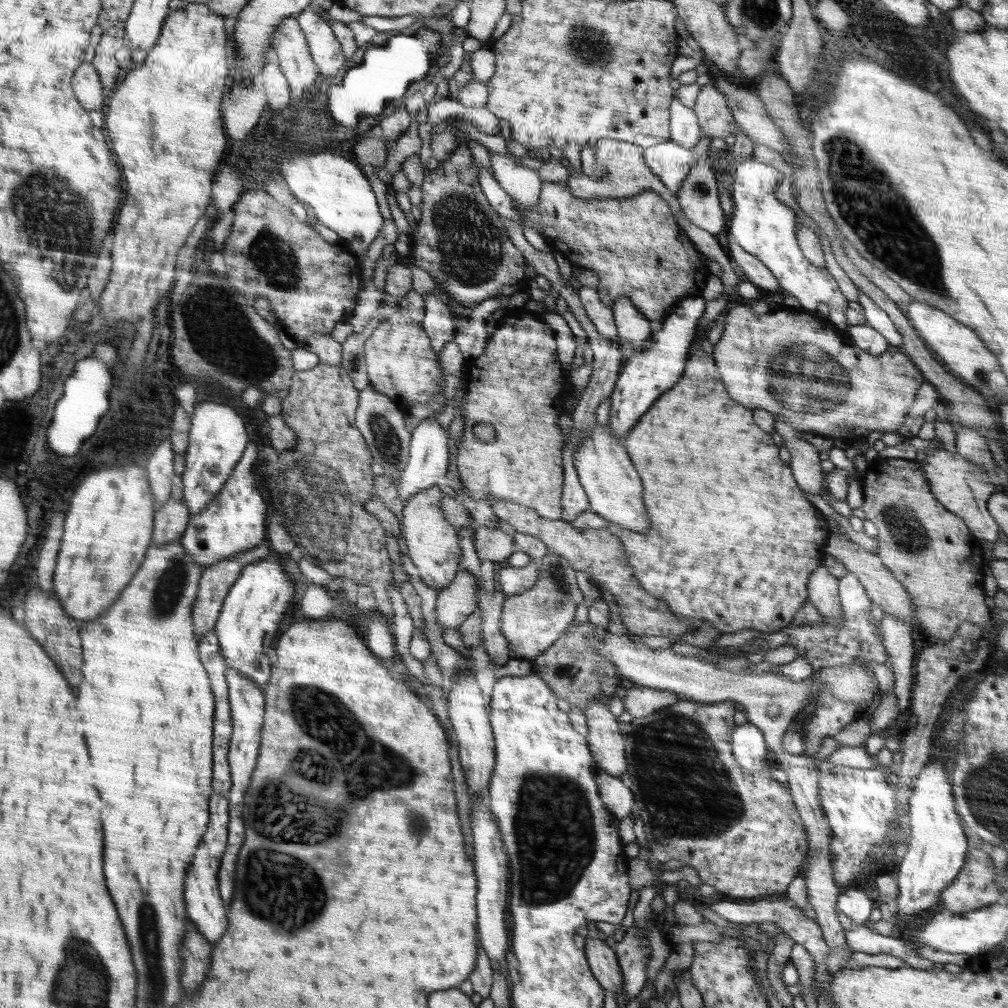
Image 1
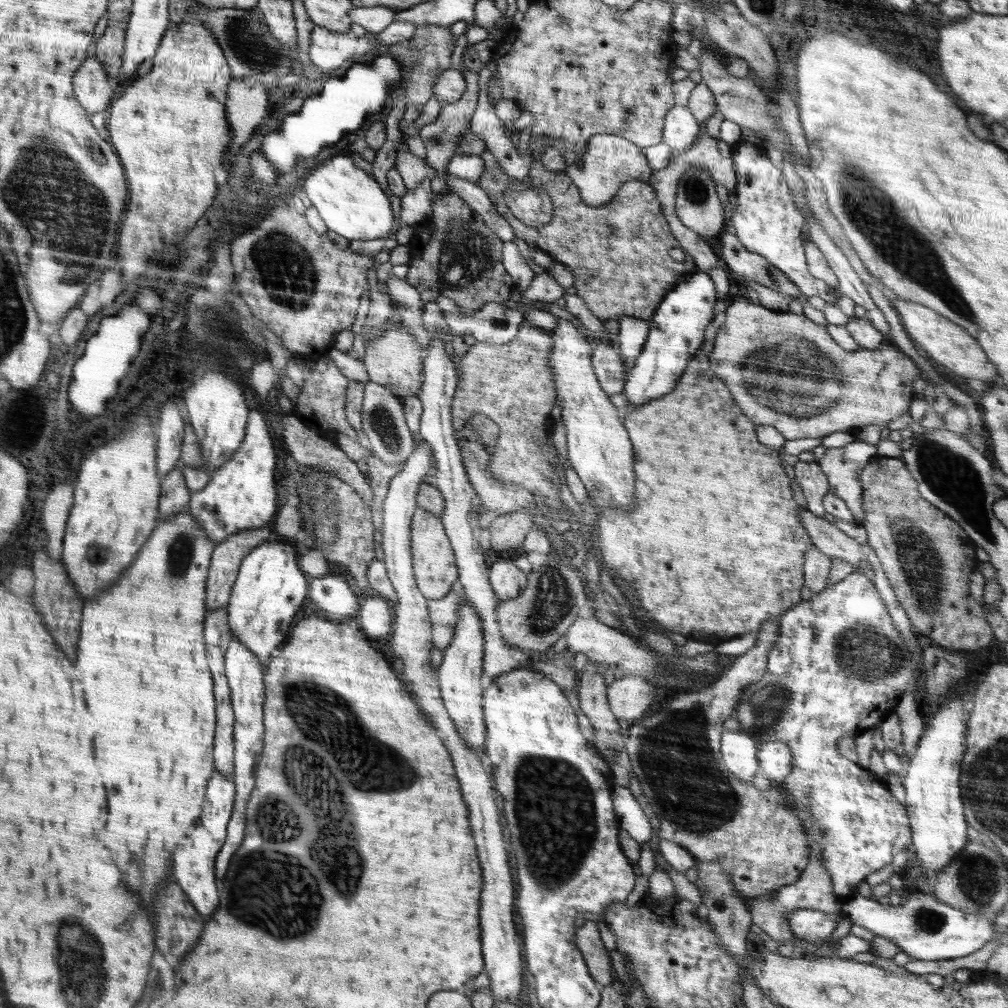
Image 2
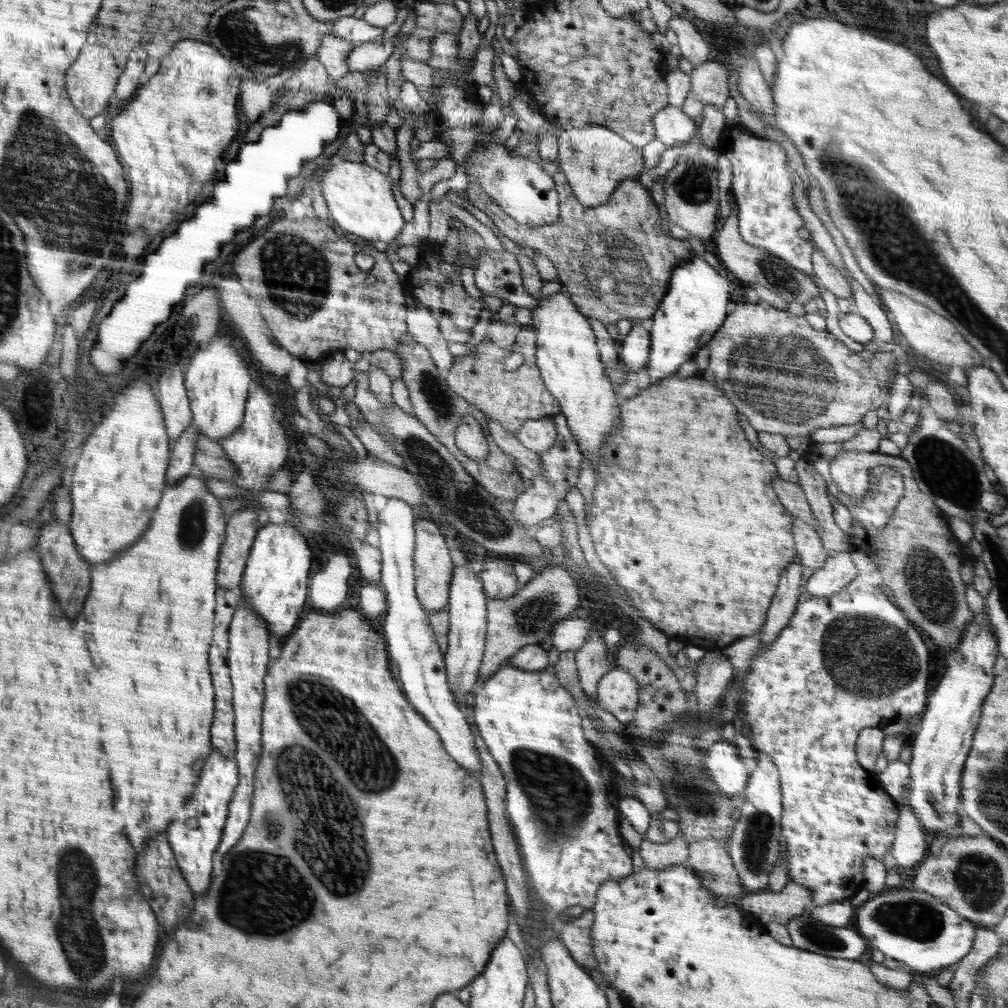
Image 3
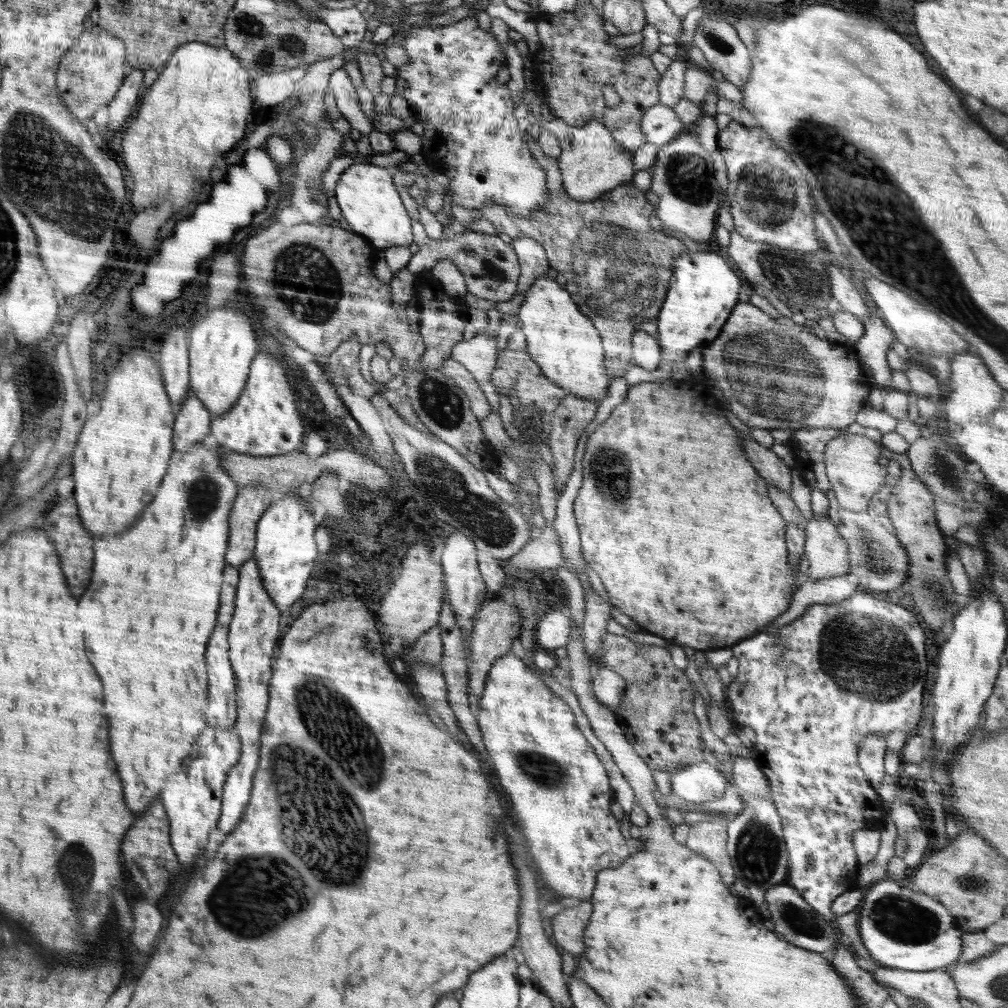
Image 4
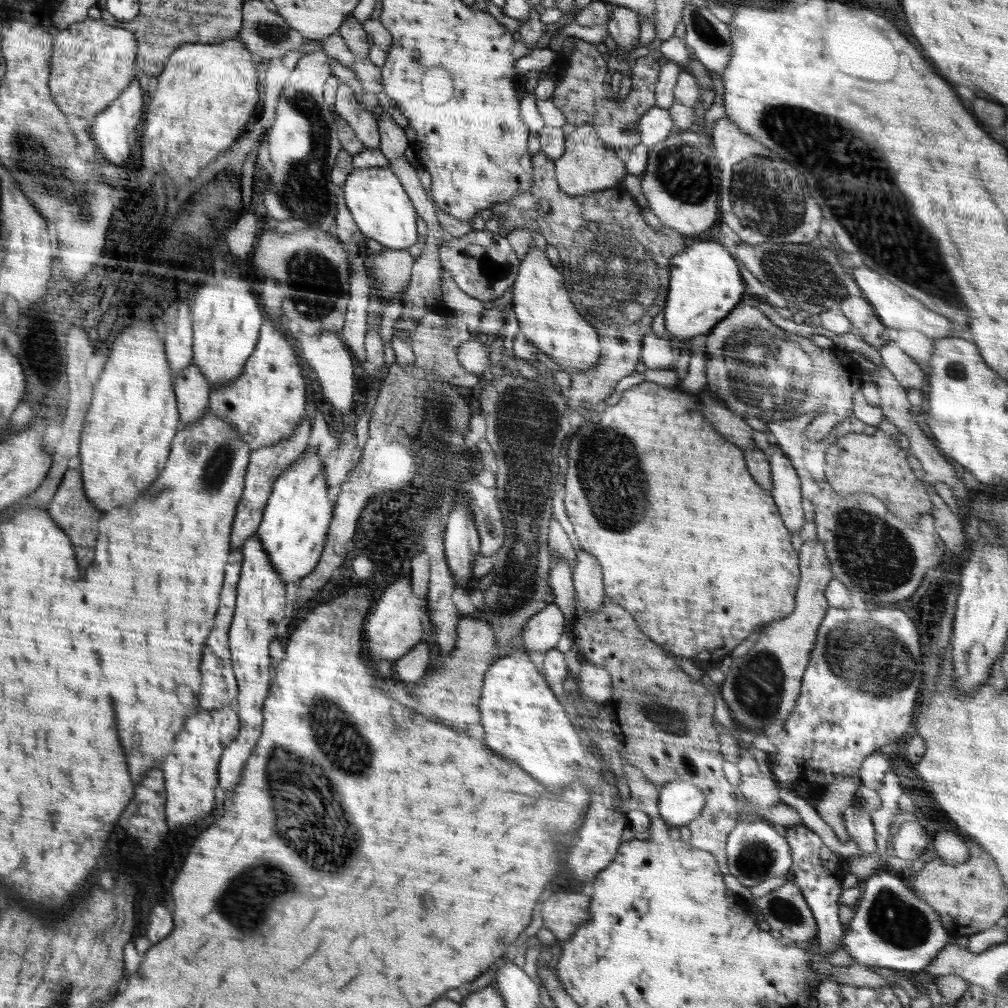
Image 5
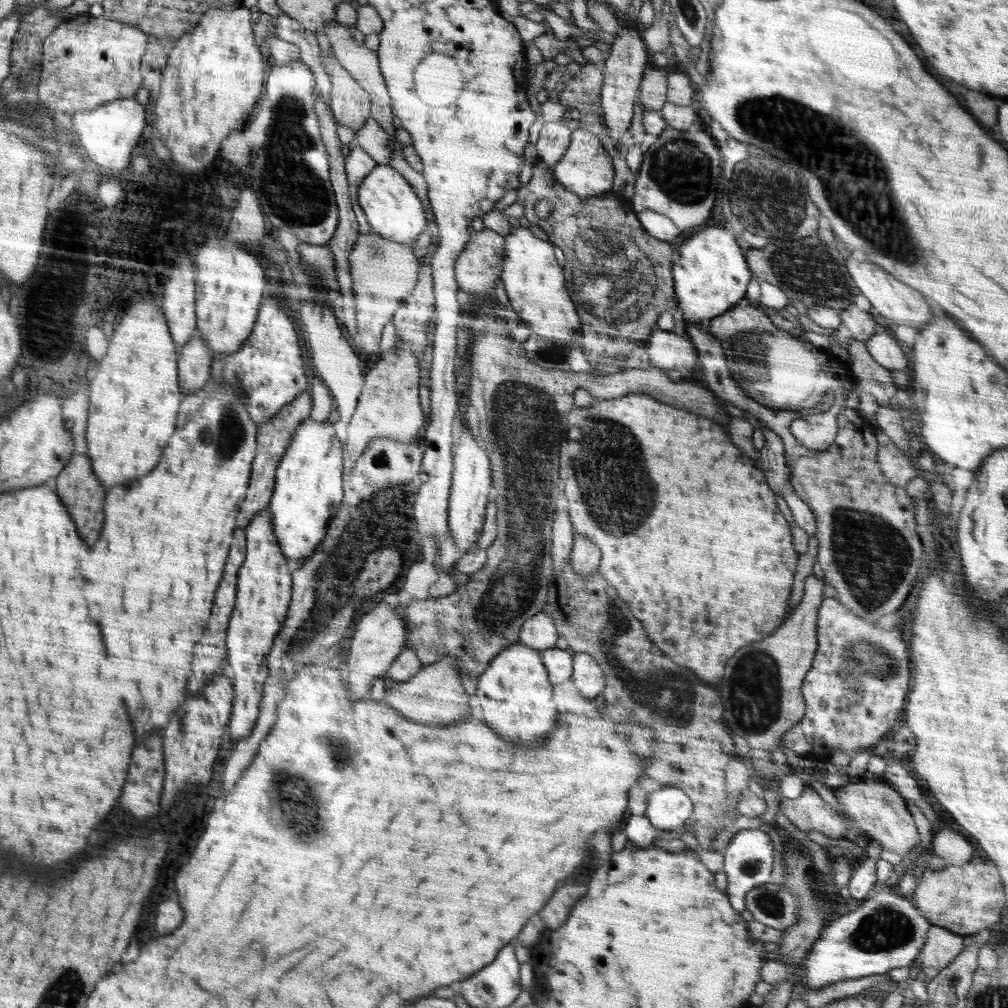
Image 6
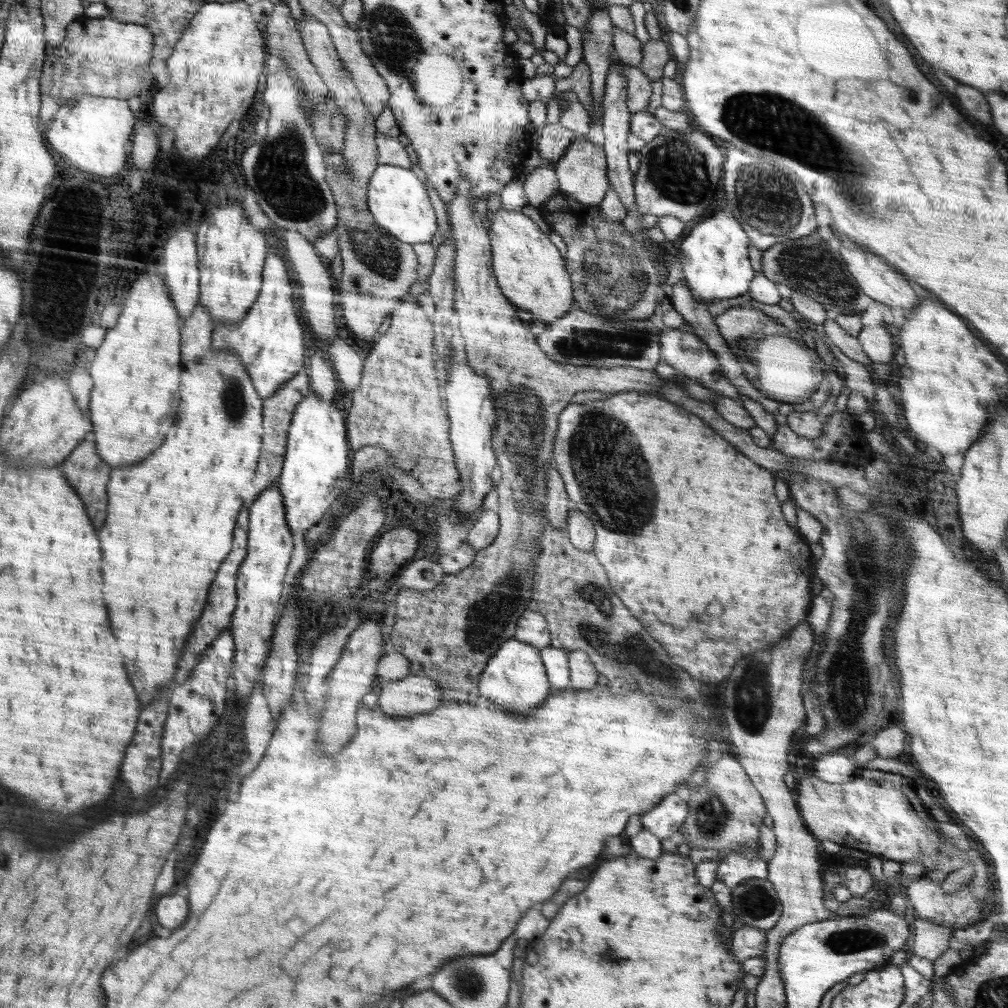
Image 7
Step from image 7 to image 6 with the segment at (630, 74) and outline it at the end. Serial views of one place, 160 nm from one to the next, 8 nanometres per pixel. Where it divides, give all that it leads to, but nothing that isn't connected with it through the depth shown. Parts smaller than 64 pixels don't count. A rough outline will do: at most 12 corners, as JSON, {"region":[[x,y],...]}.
{"region":[[665,69],[643,73],[639,98],[648,111],[667,103]]}

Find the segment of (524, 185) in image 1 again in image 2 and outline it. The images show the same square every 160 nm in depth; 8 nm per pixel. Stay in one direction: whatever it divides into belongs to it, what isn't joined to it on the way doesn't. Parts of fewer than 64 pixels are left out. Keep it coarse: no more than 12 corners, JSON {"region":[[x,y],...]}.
{"region":[[492,72],[478,76],[479,95],[471,118],[472,134],[484,140],[506,176],[521,185],[529,177],[528,160],[506,136],[489,104]]}

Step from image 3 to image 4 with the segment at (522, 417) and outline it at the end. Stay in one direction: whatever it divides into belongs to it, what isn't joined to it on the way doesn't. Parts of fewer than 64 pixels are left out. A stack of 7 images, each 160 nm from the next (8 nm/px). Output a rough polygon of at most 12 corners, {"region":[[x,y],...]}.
{"region":[[502,350],[495,391],[516,392],[546,419],[568,391],[548,380],[527,350]]}

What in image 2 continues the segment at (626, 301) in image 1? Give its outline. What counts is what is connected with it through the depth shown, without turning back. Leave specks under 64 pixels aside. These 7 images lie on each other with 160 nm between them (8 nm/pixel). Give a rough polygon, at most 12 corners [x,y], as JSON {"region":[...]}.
{"region":[[620,317],[622,360],[642,354],[650,325],[644,319]]}

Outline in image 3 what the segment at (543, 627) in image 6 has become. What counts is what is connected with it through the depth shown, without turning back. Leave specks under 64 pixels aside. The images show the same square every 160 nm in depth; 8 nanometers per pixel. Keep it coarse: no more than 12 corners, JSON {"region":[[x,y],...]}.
{"region":[[584,618],[555,624],[547,646],[575,652],[593,626]]}

